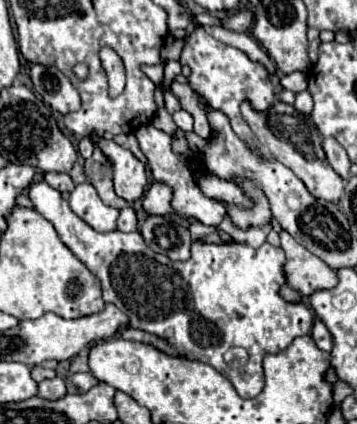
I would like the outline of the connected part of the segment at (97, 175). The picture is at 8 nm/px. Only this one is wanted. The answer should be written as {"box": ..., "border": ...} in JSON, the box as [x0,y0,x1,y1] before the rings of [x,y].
{"box":[84,134,132,210],"border":[[[88,134],[88,138],[90,138],[92,144],[94,144],[94,154],[92,154],[92,158],[88,158],[86,164],[84,164],[88,182],[98,190],[98,194],[100,194],[100,198],[104,200],[106,206],[112,206],[112,208],[118,208],[118,210],[132,206],[132,202],[126,202],[124,198],[116,196],[116,192],[114,192],[114,188],[112,188],[112,166],[110,166],[110,162],[108,162],[108,158],[102,154],[102,150],[98,148],[100,136],[98,136],[98,134]]]}

